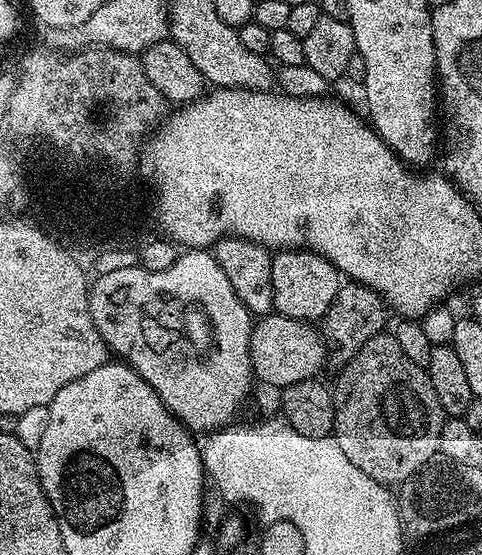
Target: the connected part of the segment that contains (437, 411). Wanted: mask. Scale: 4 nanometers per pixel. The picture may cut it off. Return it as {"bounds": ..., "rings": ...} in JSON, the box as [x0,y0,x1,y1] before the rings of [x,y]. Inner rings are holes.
{"bounds":[333,334,445,486],"rings":[[[380,334],[369,338],[369,342],[365,342],[365,346],[361,346],[361,350],[357,350],[353,359],[342,365],[338,372],[339,377],[333,383],[333,435],[337,446],[341,446],[341,451],[347,455],[349,462],[353,462],[353,466],[357,466],[357,470],[361,470],[361,474],[369,474],[369,478],[384,486],[400,486],[439,452],[445,415],[428,369],[413,362],[398,346],[394,335]]]}

